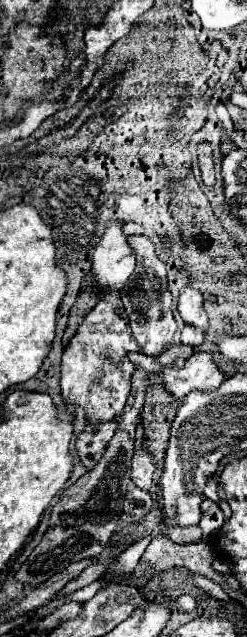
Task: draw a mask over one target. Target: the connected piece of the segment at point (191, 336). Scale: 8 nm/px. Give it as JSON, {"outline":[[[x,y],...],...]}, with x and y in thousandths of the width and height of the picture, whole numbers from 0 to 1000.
{"outline":[[[745,513],[737,516],[737,538],[761,542],[761,545],[785,545],[802,548],[818,538],[826,538],[826,523],[818,520],[794,520],[785,513]]]}

